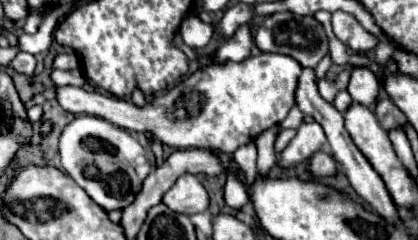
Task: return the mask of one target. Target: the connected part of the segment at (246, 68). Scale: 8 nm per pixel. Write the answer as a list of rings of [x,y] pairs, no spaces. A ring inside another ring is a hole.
[[[276,53],[250,55],[240,63],[236,61],[210,63],[194,71],[190,77],[186,77],[170,91],[146,99],[144,107],[138,107],[136,103],[114,95],[88,93],[82,87],[70,87],[70,85],[56,87],[56,93],[60,105],[74,115],[88,113],[88,115],[102,117],[112,125],[128,131],[140,131],[140,133],[150,131],[152,135],[156,135],[160,143],[172,149],[206,149],[206,151],[216,151],[220,155],[230,155],[238,147],[252,143],[262,131],[278,125],[288,115],[288,111],[294,105],[294,91],[300,71],[302,67],[300,63],[296,63],[296,59]],[[190,91],[200,91],[204,95],[204,109],[194,117],[186,115],[186,119],[174,121],[170,113],[174,99]]]

